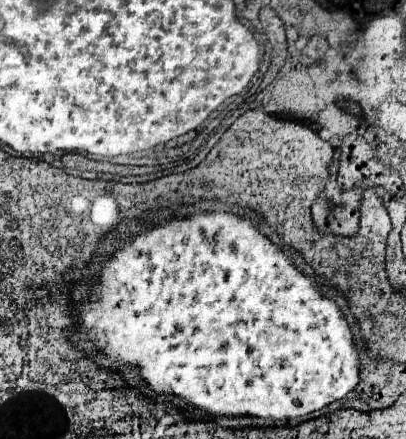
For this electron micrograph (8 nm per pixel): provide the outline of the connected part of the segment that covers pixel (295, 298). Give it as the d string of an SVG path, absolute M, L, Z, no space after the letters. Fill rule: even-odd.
M224 210L196 212L188 218L174 218L160 226L144 226L138 236L120 244L100 270L100 276L90 290L88 302L84 304L78 322L82 334L86 334L106 358L134 368L144 384L152 388L152 392L174 394L186 400L190 406L200 408L212 416L258 416L264 420L300 418L314 410L322 410L336 400L342 400L360 382L358 348L340 306L326 298L324 292L294 266L292 258L284 254L282 248L272 244L250 218Z

